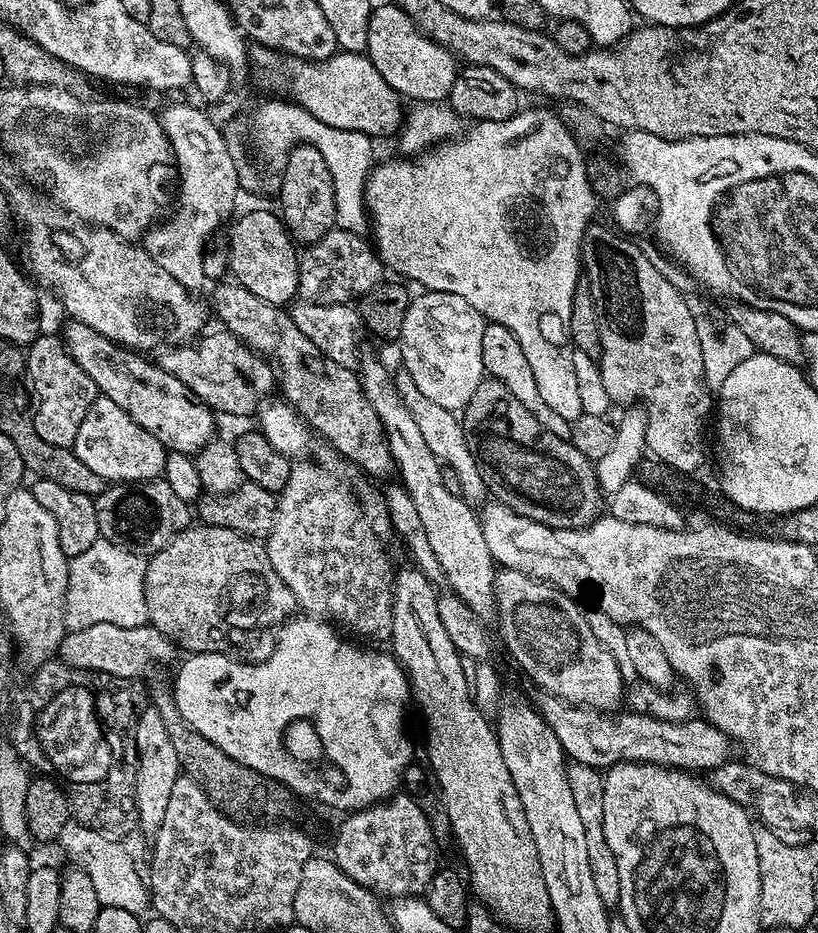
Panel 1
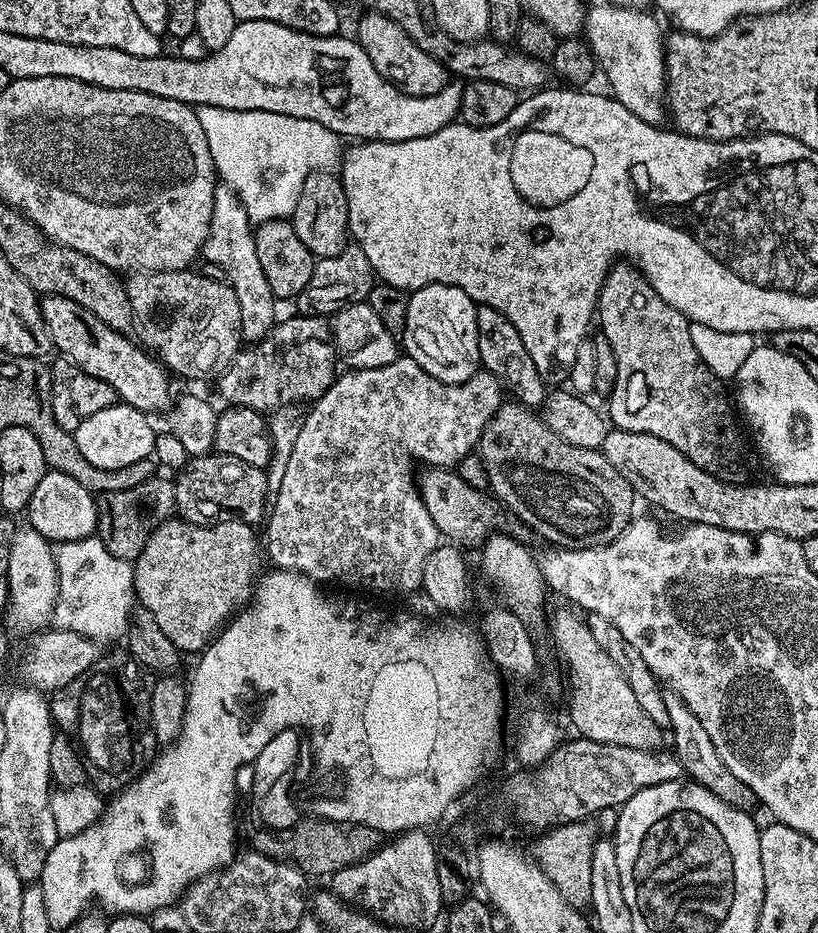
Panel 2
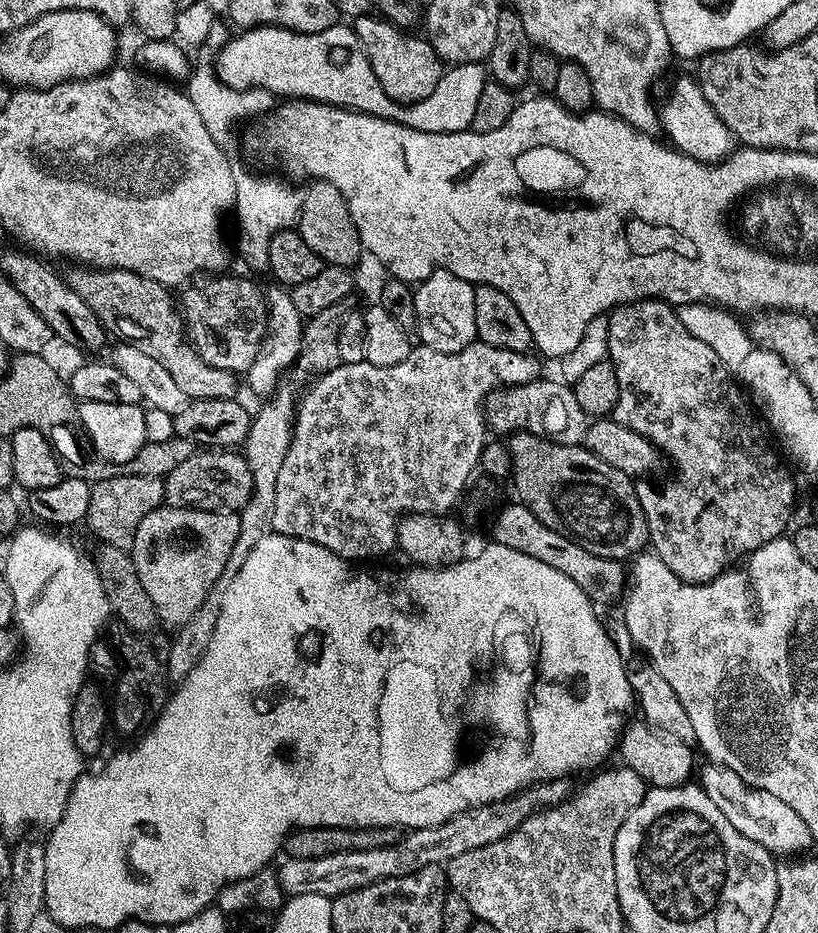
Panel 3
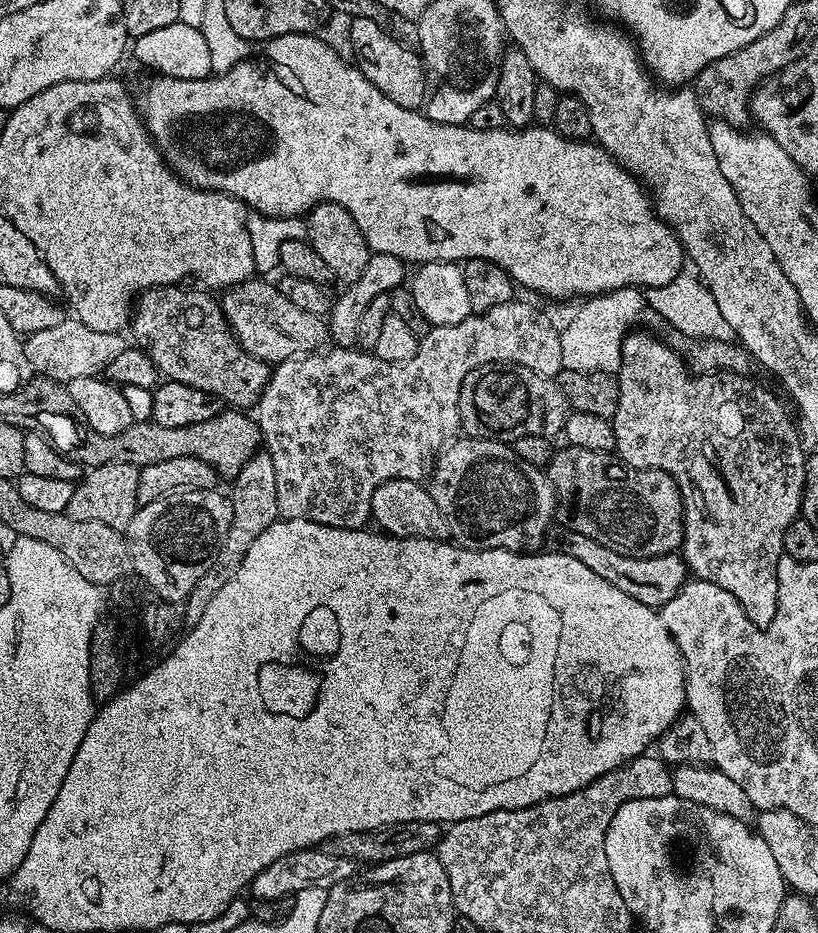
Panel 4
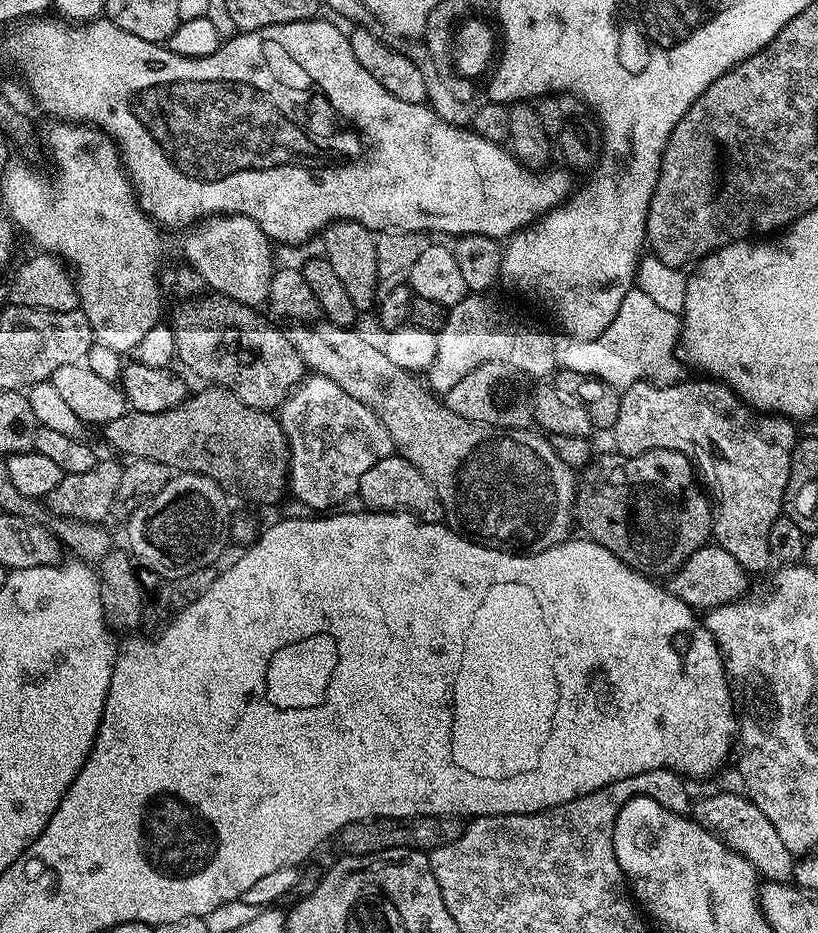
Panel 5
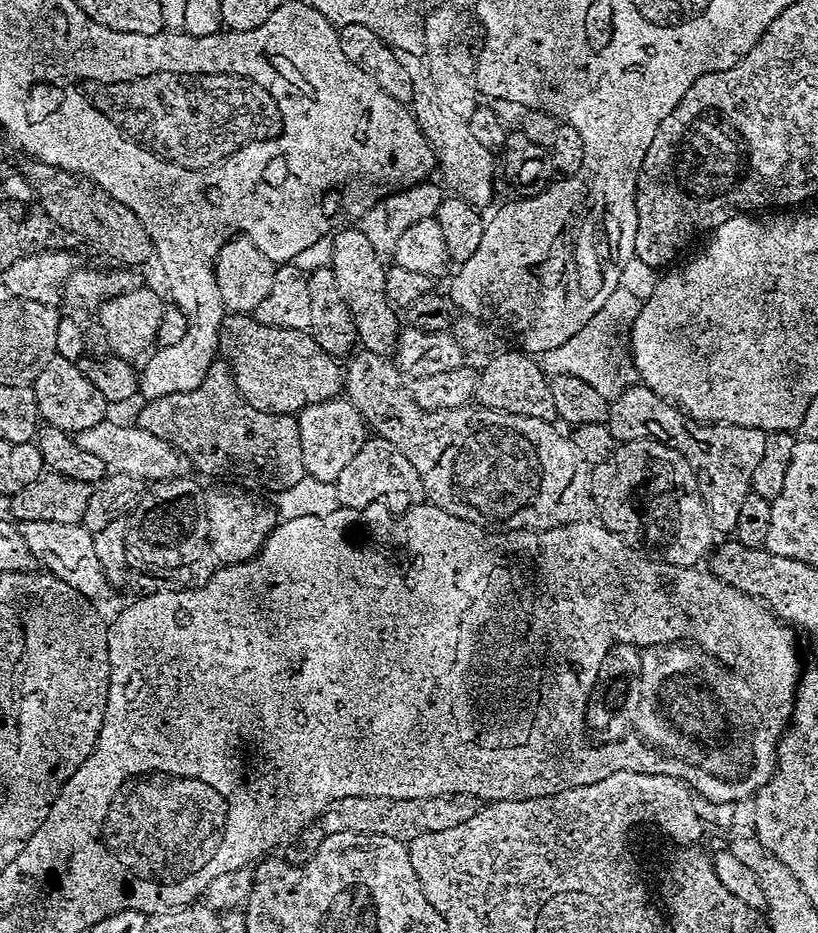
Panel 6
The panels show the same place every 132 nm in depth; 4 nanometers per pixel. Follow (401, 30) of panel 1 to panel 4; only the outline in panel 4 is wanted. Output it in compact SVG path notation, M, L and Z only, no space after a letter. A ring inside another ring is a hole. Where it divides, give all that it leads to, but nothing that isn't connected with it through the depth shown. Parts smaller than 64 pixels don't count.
M351 18L348 24L348 44L352 47L351 59L359 72L366 77L390 102L417 110L425 107L430 95L428 88L429 73L426 71L420 53L415 47L398 42L370 18Z

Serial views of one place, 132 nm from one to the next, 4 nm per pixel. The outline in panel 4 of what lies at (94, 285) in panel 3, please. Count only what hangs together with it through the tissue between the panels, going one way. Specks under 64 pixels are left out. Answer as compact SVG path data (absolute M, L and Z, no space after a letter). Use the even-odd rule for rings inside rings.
M165 284L139 293L130 316L131 339L156 363L161 377L206 390L233 409L251 409L268 384L270 366L240 347L217 297L199 287L180 287L184 286Z

